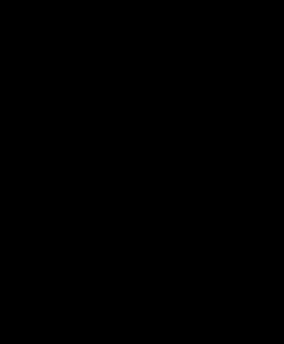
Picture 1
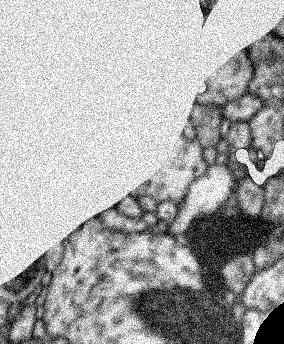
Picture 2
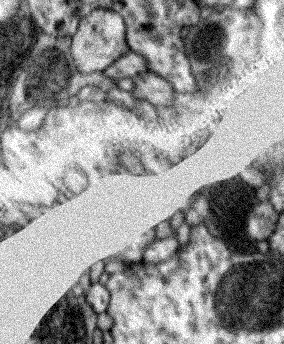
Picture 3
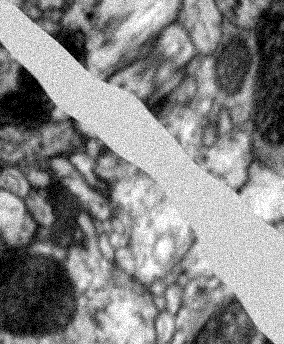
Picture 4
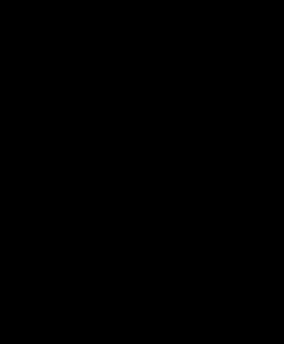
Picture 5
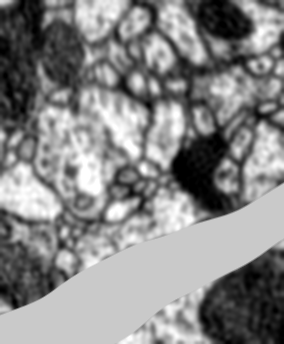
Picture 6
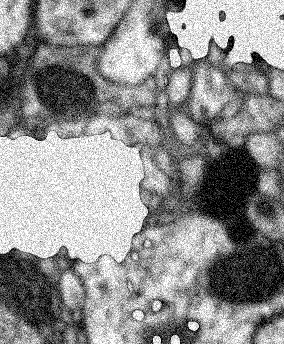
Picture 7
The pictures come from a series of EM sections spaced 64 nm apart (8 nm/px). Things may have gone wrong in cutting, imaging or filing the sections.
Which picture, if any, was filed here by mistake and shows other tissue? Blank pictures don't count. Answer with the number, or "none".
none

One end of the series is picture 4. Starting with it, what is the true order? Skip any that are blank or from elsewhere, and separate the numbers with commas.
4, 3, 6, 2, 7

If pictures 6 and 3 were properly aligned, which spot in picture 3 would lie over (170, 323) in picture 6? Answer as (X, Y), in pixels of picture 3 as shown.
(187, 313)

